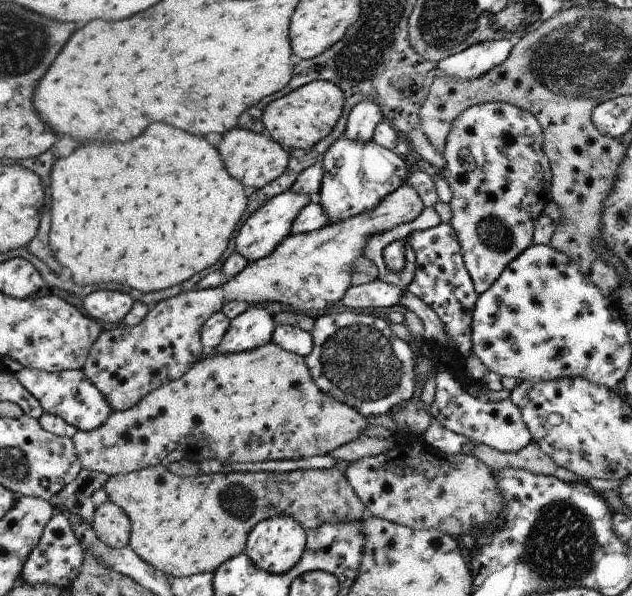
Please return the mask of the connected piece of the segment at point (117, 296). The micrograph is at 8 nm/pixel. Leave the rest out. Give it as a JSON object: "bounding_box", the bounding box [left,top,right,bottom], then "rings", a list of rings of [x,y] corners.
{"bounding_box":[83,291,134,323],"rings":[[[95,291],[83,301],[84,313],[93,320],[117,323],[127,316],[134,305],[131,295],[121,291]]]}

